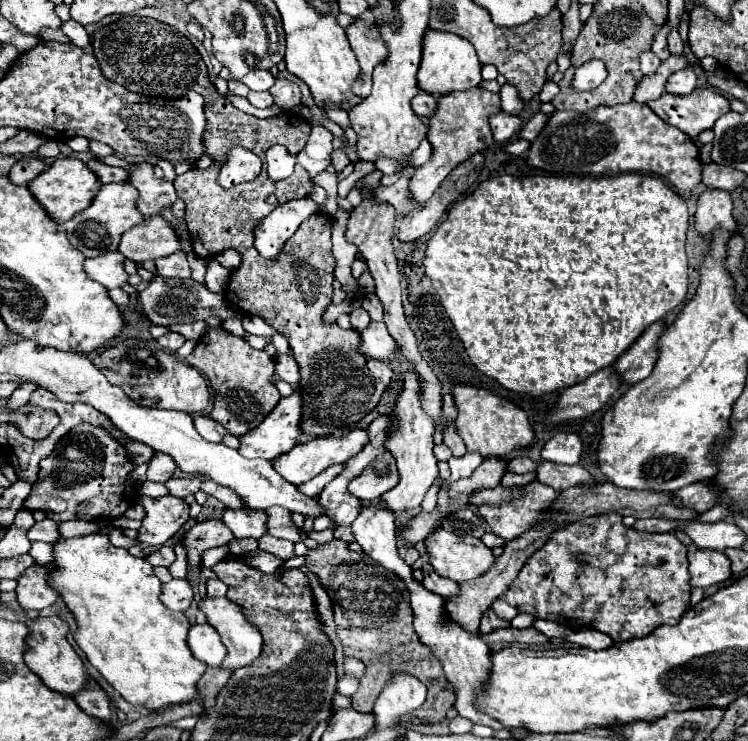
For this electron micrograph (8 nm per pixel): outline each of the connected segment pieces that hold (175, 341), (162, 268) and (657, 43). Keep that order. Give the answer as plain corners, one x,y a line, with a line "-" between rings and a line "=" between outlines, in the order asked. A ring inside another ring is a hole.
169,331
169,333
165,333
163,337
159,337
157,343
159,343
163,349
167,349
167,351
177,351
177,349
185,343
185,337
179,335
179,333
=
181,251
173,253
171,257
161,257
159,261
155,261
155,265
157,265
157,275
163,279
167,279
167,277
187,279
191,275
191,267
187,263
187,257
=
665,23
653,37
653,45
651,45
651,51
659,57
659,59
667,59
671,53
667,49
667,35
669,35
669,23

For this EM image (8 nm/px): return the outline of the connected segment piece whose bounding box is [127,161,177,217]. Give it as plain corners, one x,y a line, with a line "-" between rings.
149,161
133,163
127,181
139,191
137,207
145,217
149,217
151,213
161,213
163,207
169,209
171,203
177,199
173,183
157,179
153,175
153,163

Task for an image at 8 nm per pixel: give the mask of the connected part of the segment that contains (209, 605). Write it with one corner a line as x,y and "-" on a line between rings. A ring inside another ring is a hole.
205,595
199,609
207,615
207,623
215,627
223,645
227,647
227,657
223,659
223,669
235,671
241,665
253,663
261,653
261,633
247,621
243,609
239,609
227,597

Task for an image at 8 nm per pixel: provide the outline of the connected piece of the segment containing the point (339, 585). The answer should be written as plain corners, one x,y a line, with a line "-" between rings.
339,539
311,549
305,555
305,567
317,575
321,587
331,599
333,621
345,655
365,663
361,685
353,695
353,707
361,713
369,713
393,671
407,671
425,683
427,699
413,715
401,719
403,725
407,725
411,717
419,717
429,725
445,721
447,713
451,713
455,705
455,693
447,687
441,661
433,657
429,647
421,643
413,629
413,609
409,603
407,585
399,581
395,573
383,569
377,561
367,557
367,553
349,551
347,543

